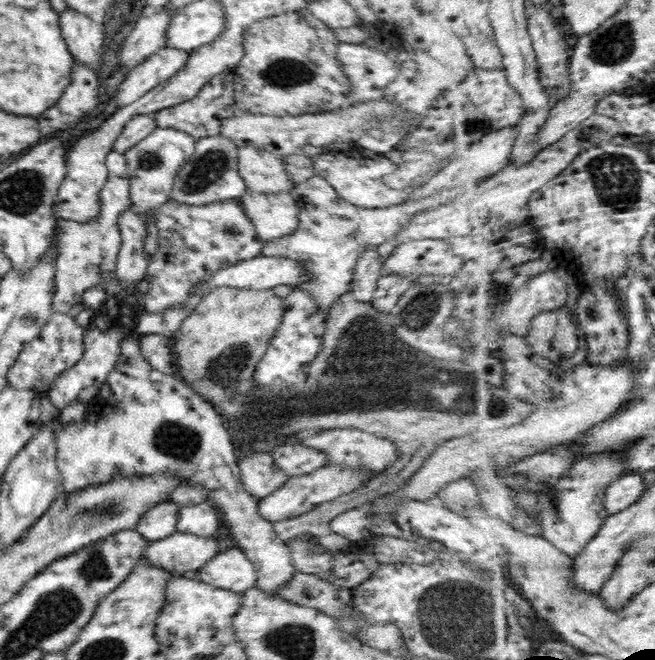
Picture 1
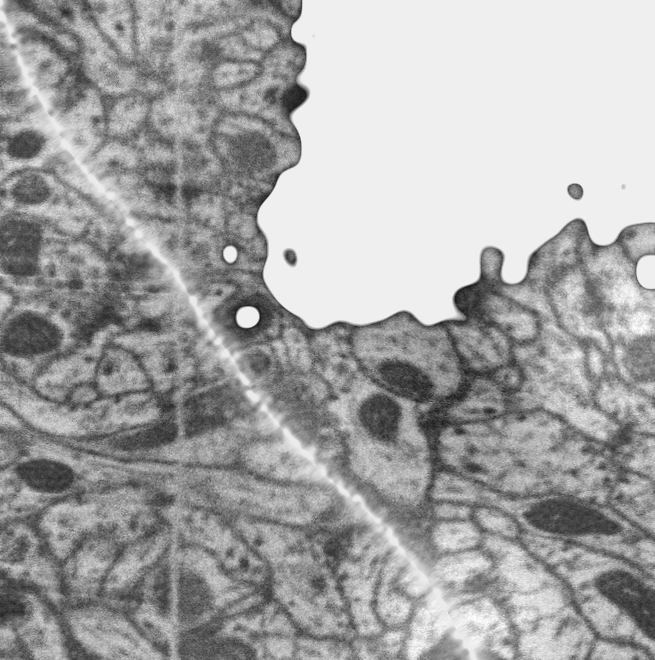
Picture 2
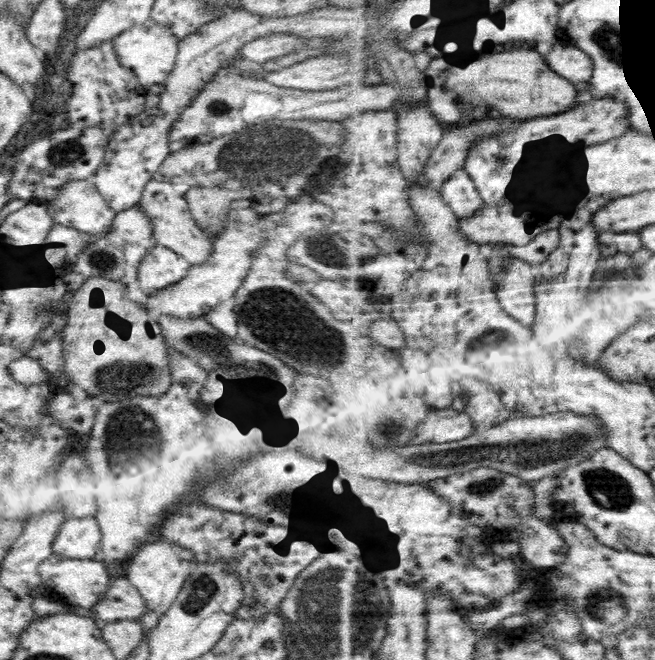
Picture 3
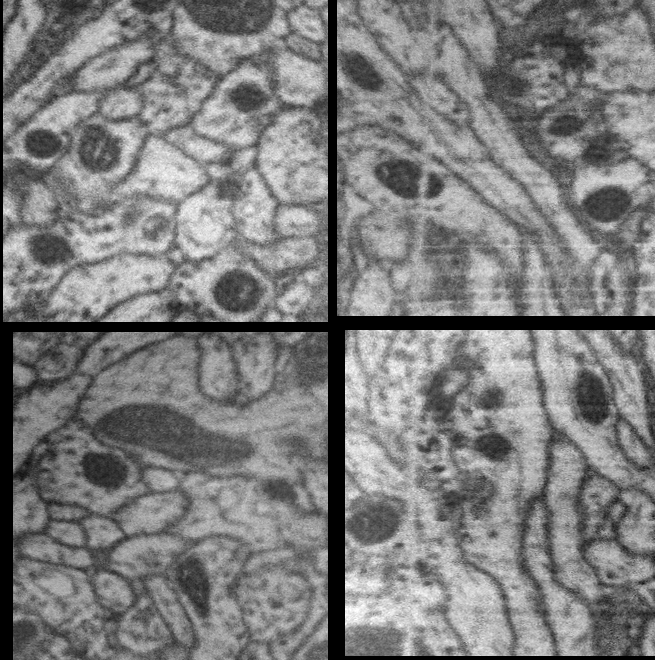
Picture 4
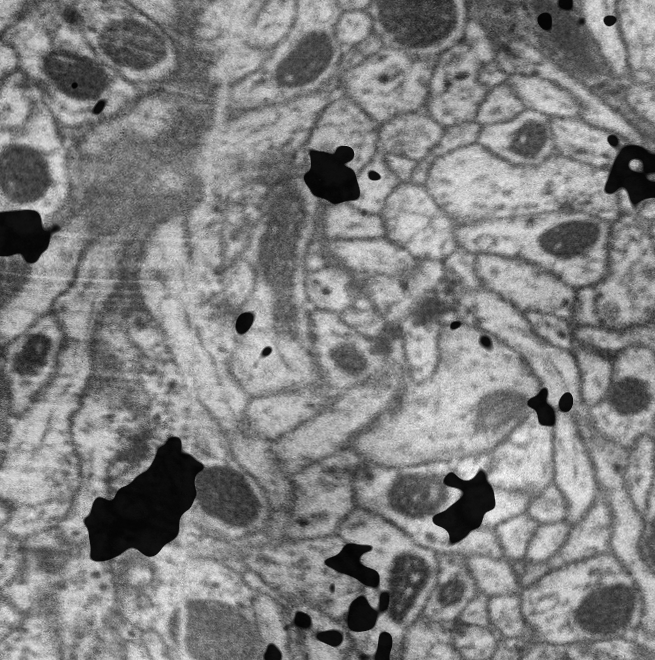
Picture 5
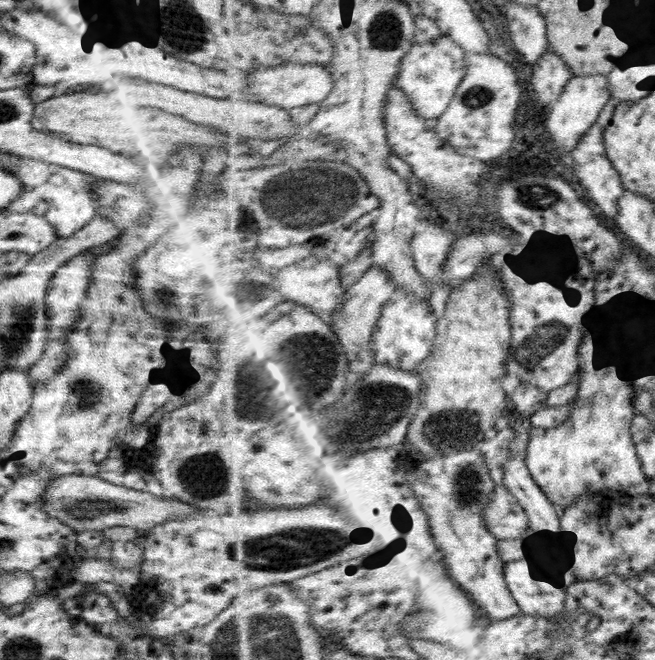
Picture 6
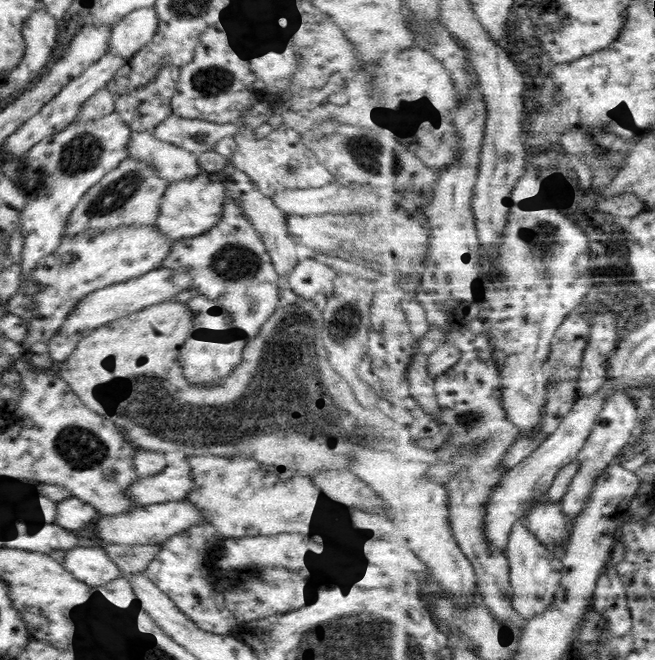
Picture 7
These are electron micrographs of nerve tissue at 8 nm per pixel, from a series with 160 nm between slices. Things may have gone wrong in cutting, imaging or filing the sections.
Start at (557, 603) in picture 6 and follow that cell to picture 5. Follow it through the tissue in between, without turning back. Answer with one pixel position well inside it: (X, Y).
(516, 535)

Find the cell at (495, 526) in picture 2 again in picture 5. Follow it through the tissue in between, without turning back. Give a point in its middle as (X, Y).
(547, 541)

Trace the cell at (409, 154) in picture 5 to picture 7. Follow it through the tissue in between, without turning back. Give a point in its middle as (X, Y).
(216, 87)

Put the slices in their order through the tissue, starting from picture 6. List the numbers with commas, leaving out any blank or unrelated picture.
6, 3, 2, 1, 7, 4, 5

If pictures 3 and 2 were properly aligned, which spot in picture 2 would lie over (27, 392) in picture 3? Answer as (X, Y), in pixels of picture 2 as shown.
(487, 392)

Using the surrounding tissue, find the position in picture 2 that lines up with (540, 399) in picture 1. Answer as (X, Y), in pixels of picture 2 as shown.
(132, 428)

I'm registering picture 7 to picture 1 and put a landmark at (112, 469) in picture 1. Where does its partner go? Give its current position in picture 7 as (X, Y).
(11, 466)

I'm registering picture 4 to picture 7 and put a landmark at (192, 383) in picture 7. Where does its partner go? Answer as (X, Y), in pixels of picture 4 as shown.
(216, 410)

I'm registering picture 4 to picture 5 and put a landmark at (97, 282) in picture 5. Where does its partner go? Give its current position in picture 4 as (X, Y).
(518, 292)

